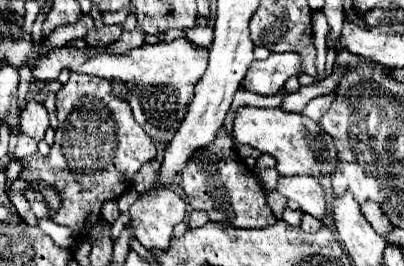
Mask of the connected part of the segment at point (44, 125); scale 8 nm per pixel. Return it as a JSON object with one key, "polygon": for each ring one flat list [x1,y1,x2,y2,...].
{"polygon":[[27,101,23,109,23,135,41,141,49,129,47,109,37,101]]}

